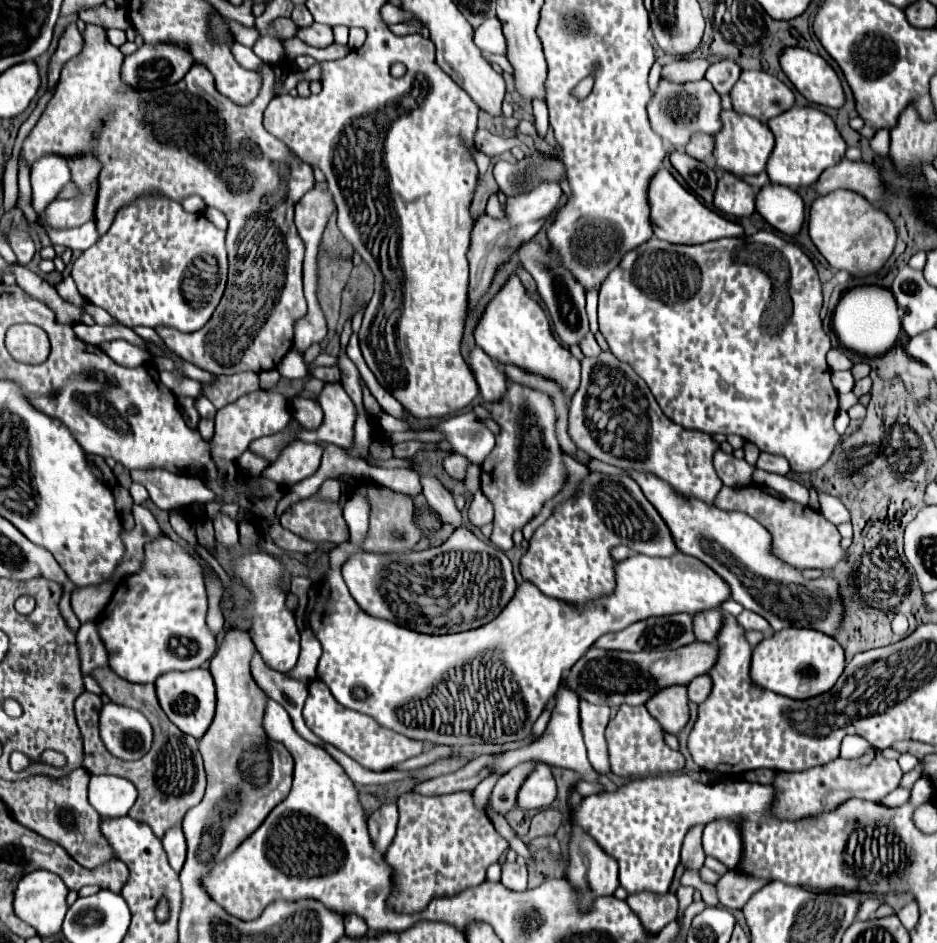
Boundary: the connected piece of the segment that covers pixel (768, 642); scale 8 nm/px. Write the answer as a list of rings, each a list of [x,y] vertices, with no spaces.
[[[786,628],[774,632],[774,636],[770,638],[764,638],[762,644],[752,650],[750,678],[756,686],[762,686],[776,694],[794,700],[806,700],[830,690],[842,674],[844,666],[844,650],[832,636],[810,628]]]

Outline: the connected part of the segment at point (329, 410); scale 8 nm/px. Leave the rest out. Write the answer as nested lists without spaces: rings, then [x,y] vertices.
[[[326,384],[318,396],[318,402],[324,410],[324,422],[318,430],[300,432],[298,440],[304,442],[330,442],[340,448],[352,448],[354,444],[354,420],[356,406],[350,396],[344,392],[342,384]]]

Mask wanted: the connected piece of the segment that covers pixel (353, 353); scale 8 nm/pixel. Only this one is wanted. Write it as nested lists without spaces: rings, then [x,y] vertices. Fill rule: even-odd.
[[[356,332],[350,336],[350,342],[348,342],[348,346],[346,346],[346,354],[348,354],[348,358],[356,364],[358,370],[362,370],[362,368],[366,366],[364,358],[362,358],[362,354],[360,354],[360,348],[358,348],[358,334],[356,334]]]

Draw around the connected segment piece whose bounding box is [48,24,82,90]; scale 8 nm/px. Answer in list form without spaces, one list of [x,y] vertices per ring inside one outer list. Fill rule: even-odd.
[[[68,24],[60,36],[60,42],[58,42],[58,48],[56,52],[52,54],[50,58],[50,64],[48,64],[48,84],[50,84],[50,90],[56,86],[58,82],[58,76],[60,76],[60,68],[64,62],[68,62],[68,58],[76,56],[82,48],[82,36],[76,28],[76,24]]]

